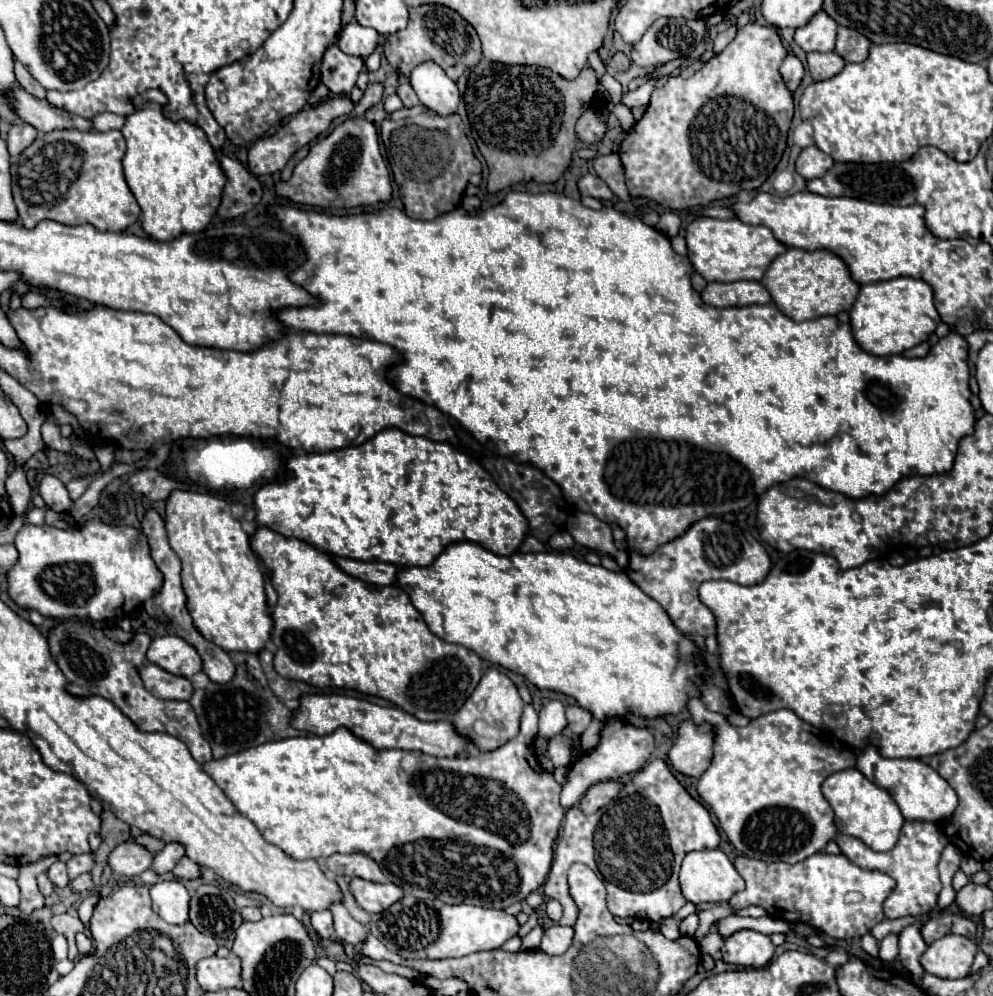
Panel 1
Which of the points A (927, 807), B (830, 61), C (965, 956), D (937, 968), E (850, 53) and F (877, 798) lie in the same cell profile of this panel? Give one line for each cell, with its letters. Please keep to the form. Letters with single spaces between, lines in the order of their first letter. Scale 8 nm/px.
A
B
C D
E
F

